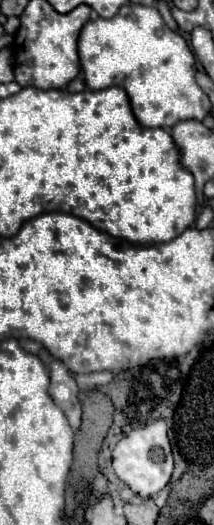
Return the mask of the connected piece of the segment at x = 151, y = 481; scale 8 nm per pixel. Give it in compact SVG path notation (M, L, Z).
M152 420L142 423L134 428L128 436L124 436L114 452L112 452L112 468L118 474L118 478L132 488L142 498L152 498L156 492L160 492L172 476L174 470L174 458L170 450L168 426L164 420Z

